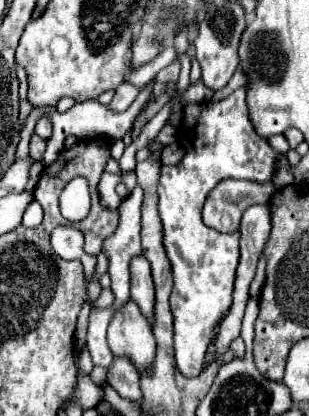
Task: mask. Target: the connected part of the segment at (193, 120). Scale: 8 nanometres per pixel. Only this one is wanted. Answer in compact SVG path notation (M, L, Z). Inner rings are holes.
M238 88L228 98L214 102L214 104L188 104L184 108L184 134L178 134L178 142L184 146L186 154L176 166L162 166L160 168L160 180L158 180L158 212L162 220L162 234L164 234L164 250L168 254L168 260L172 264L172 296L170 306L174 314L174 356L178 370L186 378L194 378L202 372L204 354L208 348L208 342L214 334L214 324L222 316L224 310L232 306L232 290L234 290L234 278L236 278L236 264L240 258L238 234L220 234L218 230L212 230L202 224L202 204L206 194L224 178L244 178L244 180L256 180L256 182L268 182L274 176L276 158L278 154L270 148L268 140L256 134L250 118L248 118L248 106L246 106L246 88Z

